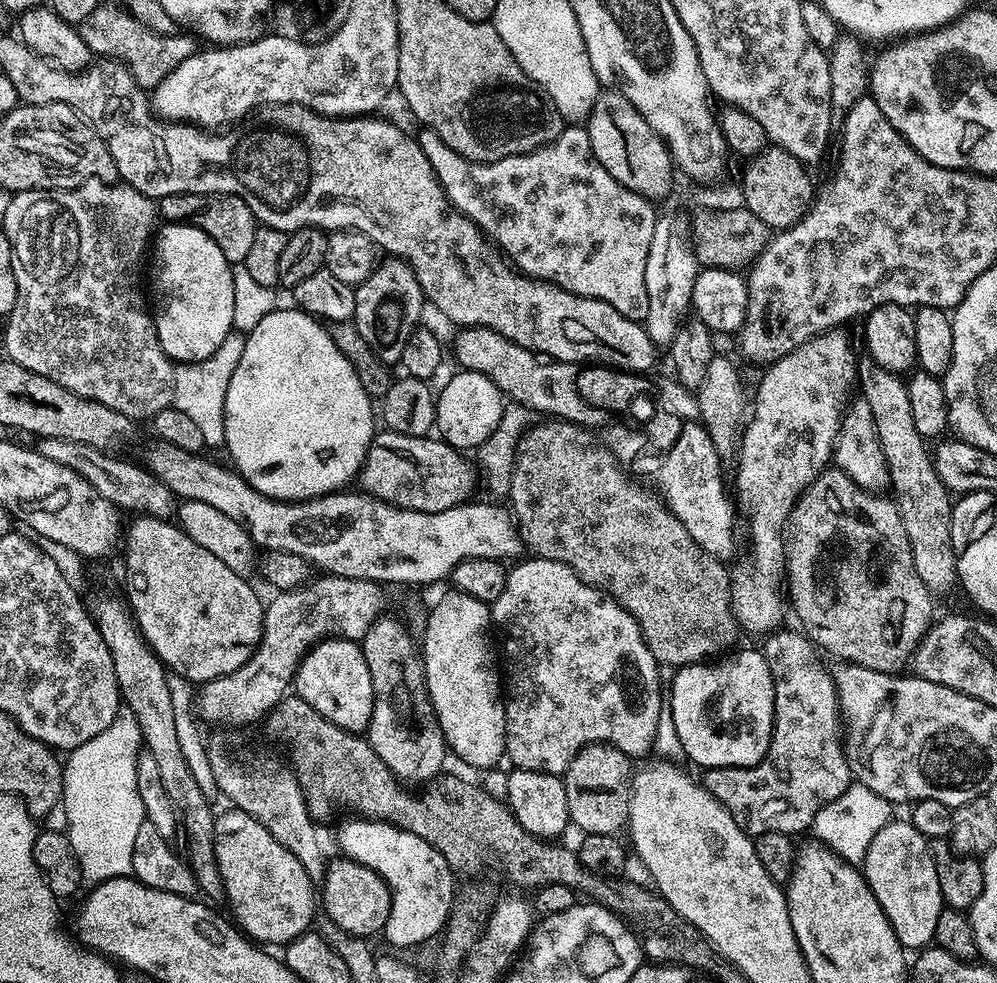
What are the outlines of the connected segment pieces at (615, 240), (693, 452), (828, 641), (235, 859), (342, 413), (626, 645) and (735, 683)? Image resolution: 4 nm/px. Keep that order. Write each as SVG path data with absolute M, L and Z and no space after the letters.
M565 126L560 136L549 144L489 164L467 160L446 146L437 132L424 130L421 133L418 139L422 154L430 158L430 166L444 187L448 201L472 220L523 275L557 284L562 290L579 296L606 302L614 306L618 314L631 320L646 320L649 309L645 285L646 260L658 212L652 209L655 208L653 201L634 194L634 190L626 190L626 186L610 178L610 170L598 162L590 146L587 127Z
M687 421L681 425L677 437L665 456L662 466L658 470L658 482L662 491L665 503L672 513L682 522L692 538L711 556L720 559L729 559L734 550L734 520L736 512L734 504L726 492L724 474L722 472L722 457L717 453L717 448L710 437L709 429L697 421Z
M835 466L821 472L819 478L804 489L800 499L792 508L792 515L788 518L786 525L786 572L788 568L788 578L792 582L792 600L796 603L796 616L800 619L801 624L799 627L803 629L817 649L823 650L825 653L827 653L826 651L833 652L834 655L841 656L839 658L841 661L850 664L860 664L870 670L896 674L903 669L900 668L903 664L905 667L911 661L912 653L920 645L920 639L926 635L933 623L933 593L922 582L922 578L918 576L918 570L915 569L914 554L910 550L910 538L906 538L906 526L902 522L902 514L898 510L895 499L888 497L887 500L886 497L880 495L884 494L877 494L875 491L855 484L845 472L840 471Z
M221 811L214 826L214 858L218 858L218 870L228 891L227 903L232 904L231 915L253 941L264 946L289 944L309 931L317 919L317 885L306 874L306 866L262 822L245 812L231 811Z
M277 307L275 312L266 314L258 326L244 338L242 358L238 361L238 370L234 370L234 378L230 378L230 386L226 386L226 406L224 407L224 421L226 422L226 438L223 447L228 448L228 456L233 460L235 471L243 476L247 484L253 484L258 491L275 500L311 500L314 496L327 496L345 487L348 479L359 473L364 456L368 452L368 445L372 442L374 427L372 428L372 400L356 373L356 368L344 357L342 349L336 345L336 340L324 328L315 316L297 310L295 307Z
M541 556L527 559L521 559L517 568L508 568L506 590L490 606L491 623L504 639L504 736L511 767L560 776L588 744L612 744L630 758L649 751L658 728L660 686L656 659L642 638L638 622L617 600L584 583L570 566Z
M744 648L735 652L715 662L677 667L673 680L672 708L681 750L704 770L761 764L772 741L774 678L770 666L763 651Z

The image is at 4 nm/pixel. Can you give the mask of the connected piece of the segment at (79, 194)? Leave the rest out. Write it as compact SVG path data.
M87 180L77 188L35 188L15 193L6 206L5 222L2 225L2 231L10 238L14 278L18 282L18 302L14 302L14 310L6 317L5 324L8 325L4 328L7 359L13 360L18 366L26 366L26 370L34 370L34 374L42 374L42 378L50 378L50 382L58 382L58 386L82 398L102 402L102 406L110 406L110 410L118 410L118 414L126 414L134 422L151 421L152 417L158 414L158 410L173 407L176 381L174 361L162 350L145 293L144 296L140 293L140 263L143 260L145 263L157 224L158 208L153 197L143 196L138 190L123 182Z

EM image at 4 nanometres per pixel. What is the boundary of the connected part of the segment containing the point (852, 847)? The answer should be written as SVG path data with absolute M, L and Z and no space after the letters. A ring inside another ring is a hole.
M853 782L848 785L841 796L834 798L814 818L810 829L811 835L816 835L821 845L838 854L848 864L863 865L868 856L870 846L876 841L876 836L883 830L888 821L893 819L894 805L886 798L874 794L866 785Z

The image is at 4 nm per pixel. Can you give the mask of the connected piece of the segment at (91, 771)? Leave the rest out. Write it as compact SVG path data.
M121 707L114 722L89 742L71 749L63 763L63 794L60 808L66 818L65 833L79 860L83 883L95 886L115 877L129 877L133 870L133 850L138 826L146 822L145 808L138 793L136 756L143 745L138 720L129 708Z

